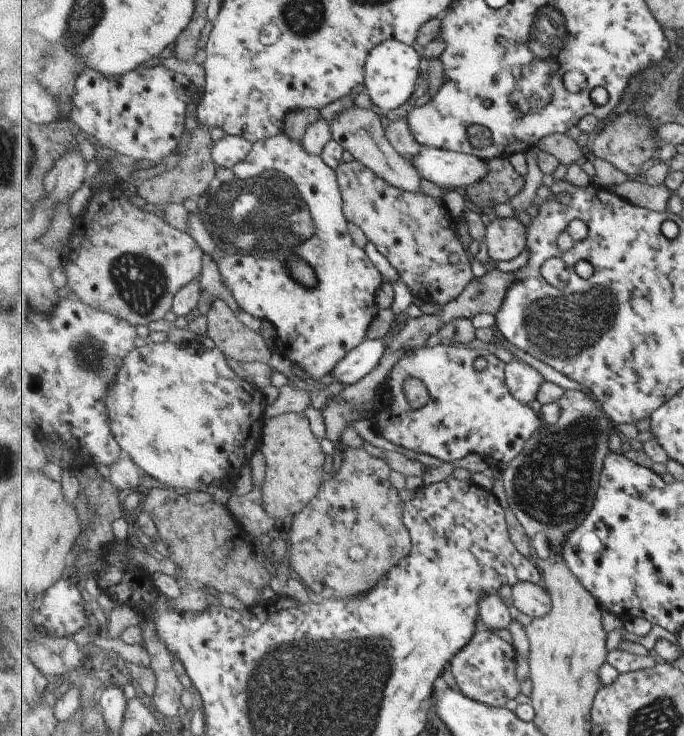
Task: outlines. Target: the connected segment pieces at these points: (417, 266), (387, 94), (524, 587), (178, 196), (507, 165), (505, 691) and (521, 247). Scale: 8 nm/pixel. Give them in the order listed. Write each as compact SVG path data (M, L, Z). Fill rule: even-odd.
M361 161L342 162L336 170L347 220L352 221L362 230L366 238L397 270L402 284L409 287L414 296L443 307L455 300L470 282L475 280L476 277L471 270L472 260L468 257L467 248L459 240L458 226L441 199L427 196L420 191L411 192L393 186Z
M389 39L376 46L366 60L366 93L373 104L377 105L384 113L397 110L403 106L415 92L415 86L425 76L423 58L417 50L399 39Z
M521 581L512 587L513 606L523 614L544 617L551 612L552 600L548 590L543 585L531 581Z
M199 124L192 132L188 150L182 160L172 169L143 181L137 194L147 200L148 207L151 208L163 206L165 203L182 203L187 198L195 200L203 192L208 193L209 182L213 182L218 165L213 156L215 143L209 128Z
M497 157L488 161L490 164L489 180L475 183L467 188L467 203L496 205L516 197L526 185L526 177L519 176L513 164L507 158ZM470 196L475 198L474 201Z
M478 630L467 647L450 664L457 687L464 695L490 707L505 707L522 693L517 678L517 650L509 642L487 630Z
M497 217L486 228L486 246L491 260L509 262L527 249L527 230L516 217Z

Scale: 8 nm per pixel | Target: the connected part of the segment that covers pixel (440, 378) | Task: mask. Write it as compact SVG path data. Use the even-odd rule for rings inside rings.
M454 343L448 346L439 344L435 348L411 347L393 367L387 386L390 399L376 406L370 419L375 432L407 450L428 454L445 462L459 462L467 455L477 453L503 468L523 452L526 442L540 429L541 418L537 412L511 394L506 381L506 363L486 350L473 350ZM479 356L487 362L486 367L480 371L475 368L475 360ZM409 377L420 378L427 385L430 392L427 406L420 409L410 406L404 391L405 381Z

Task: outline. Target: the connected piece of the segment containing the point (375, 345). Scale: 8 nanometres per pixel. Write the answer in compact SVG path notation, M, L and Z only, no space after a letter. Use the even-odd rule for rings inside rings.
M366 339L354 348L331 372L333 380L344 386L354 385L364 379L385 358L388 346L382 339Z

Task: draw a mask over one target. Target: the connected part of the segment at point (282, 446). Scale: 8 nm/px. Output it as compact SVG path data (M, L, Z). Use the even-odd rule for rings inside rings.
M285 413L265 420L262 440L261 449L265 453L269 466L266 480L262 486L262 505L275 518L294 516L314 500L322 489L323 483L329 479L327 454L323 452L323 442L320 442L319 434L315 434L315 430L311 430L311 418L306 418L299 413Z

